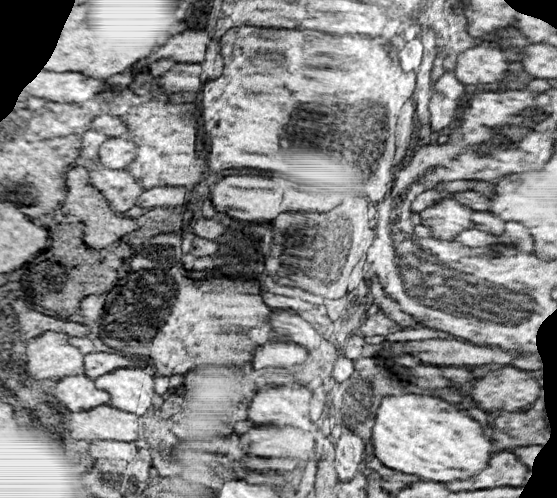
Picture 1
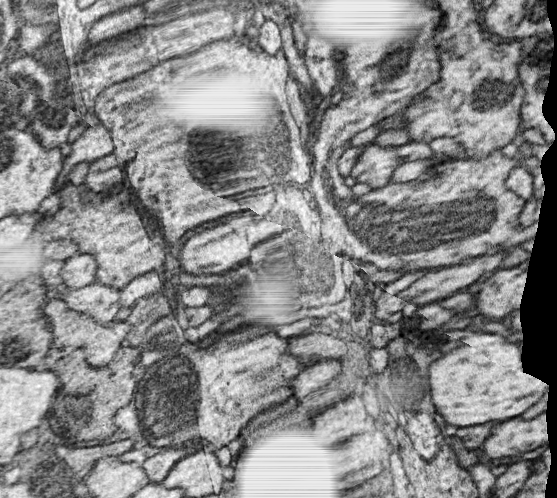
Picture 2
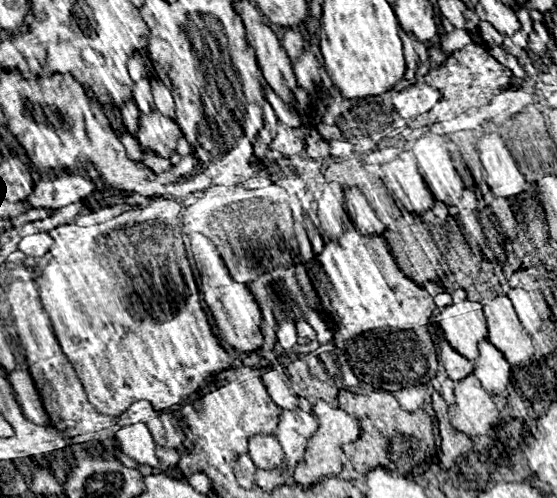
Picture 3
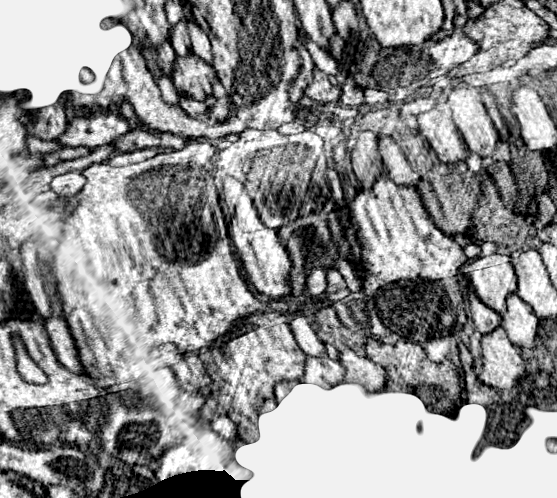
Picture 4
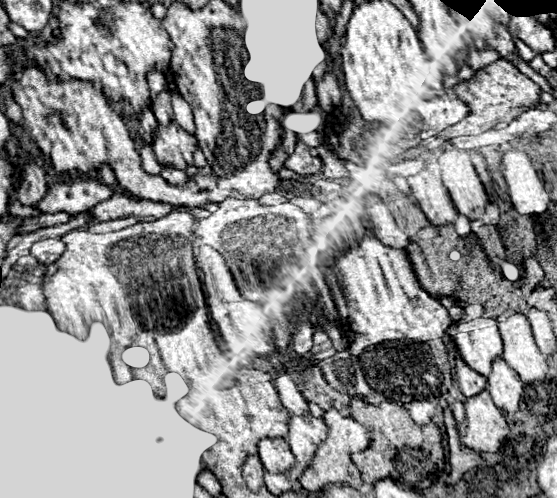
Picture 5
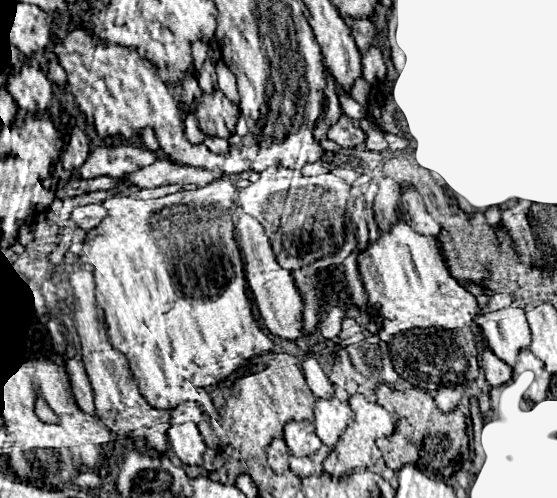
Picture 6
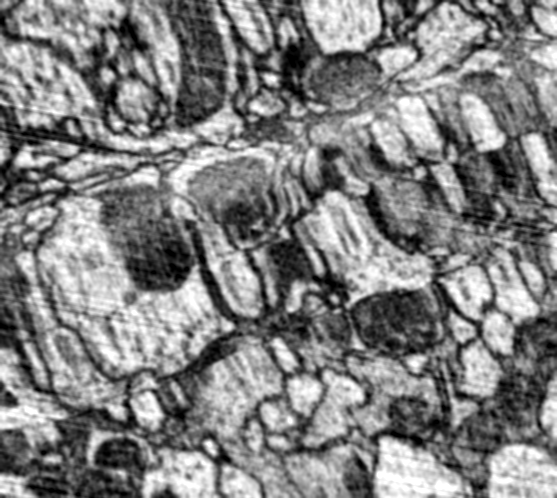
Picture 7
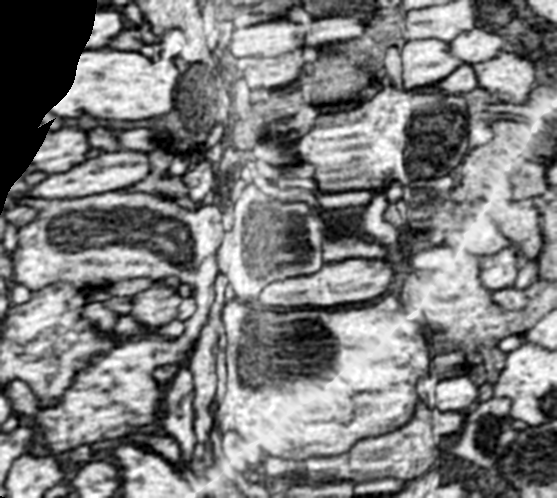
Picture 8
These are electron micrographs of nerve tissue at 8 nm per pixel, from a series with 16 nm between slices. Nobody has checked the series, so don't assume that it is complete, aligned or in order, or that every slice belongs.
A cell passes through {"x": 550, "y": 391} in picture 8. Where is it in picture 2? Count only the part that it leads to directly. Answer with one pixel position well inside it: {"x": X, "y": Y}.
{"x": 13, "y": 175}

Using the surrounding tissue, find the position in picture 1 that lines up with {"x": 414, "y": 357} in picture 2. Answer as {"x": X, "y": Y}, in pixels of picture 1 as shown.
{"x": 376, "y": 383}

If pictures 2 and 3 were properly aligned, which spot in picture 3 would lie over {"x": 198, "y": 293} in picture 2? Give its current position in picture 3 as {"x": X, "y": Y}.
{"x": 282, "y": 332}

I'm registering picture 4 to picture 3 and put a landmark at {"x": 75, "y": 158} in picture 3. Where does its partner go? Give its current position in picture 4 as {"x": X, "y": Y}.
{"x": 110, "y": 98}

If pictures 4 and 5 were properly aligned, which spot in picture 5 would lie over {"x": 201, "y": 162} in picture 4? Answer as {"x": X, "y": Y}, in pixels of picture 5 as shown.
{"x": 181, "y": 231}

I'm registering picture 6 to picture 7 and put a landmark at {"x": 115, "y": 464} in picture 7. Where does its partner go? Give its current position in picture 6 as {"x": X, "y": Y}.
{"x": 149, "y": 492}

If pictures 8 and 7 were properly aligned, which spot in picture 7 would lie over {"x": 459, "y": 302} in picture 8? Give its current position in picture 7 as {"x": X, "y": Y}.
{"x": 236, "y": 387}

